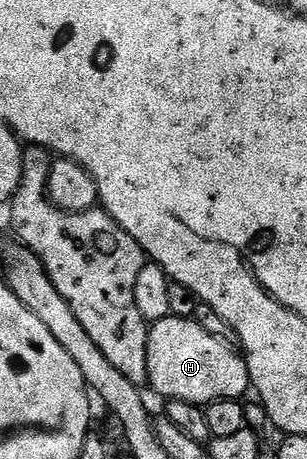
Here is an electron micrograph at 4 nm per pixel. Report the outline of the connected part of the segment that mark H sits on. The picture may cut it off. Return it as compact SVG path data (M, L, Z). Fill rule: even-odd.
M171 314L167 319L156 321L150 327L148 373L148 387L156 394L163 395L163 400L166 401L205 405L217 399L241 400L242 394L251 390L250 370L246 368L245 358L234 347L216 341L216 337L212 337L212 333L208 333L194 319L178 319Z

